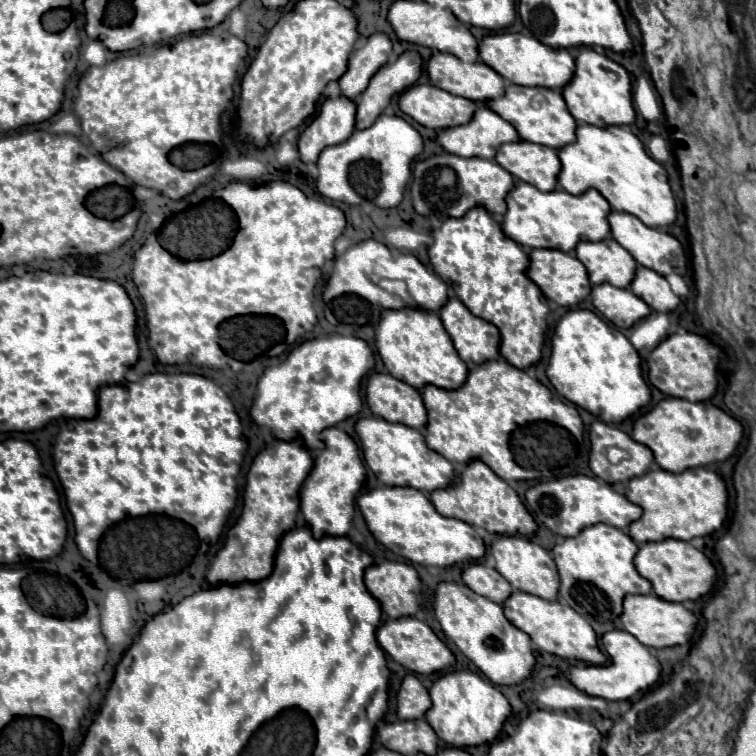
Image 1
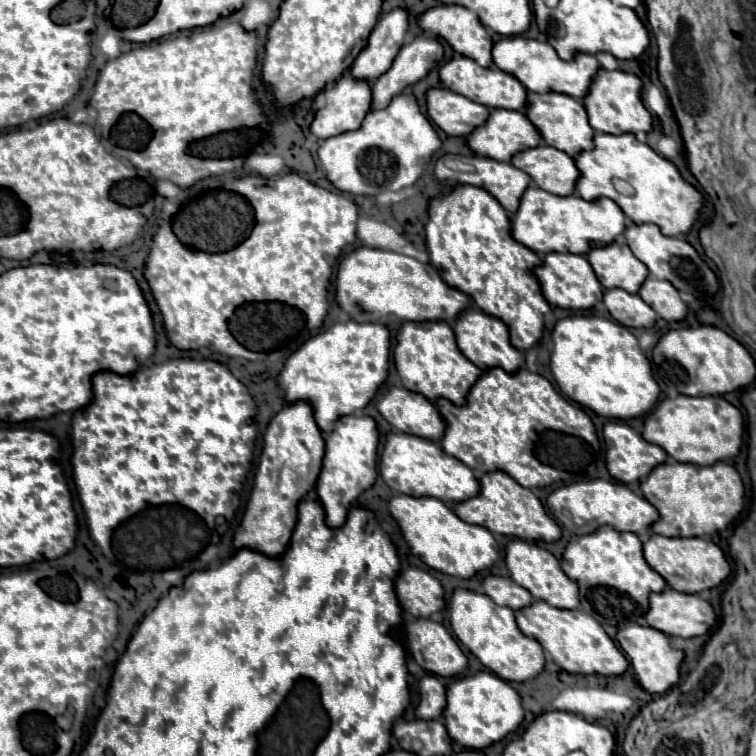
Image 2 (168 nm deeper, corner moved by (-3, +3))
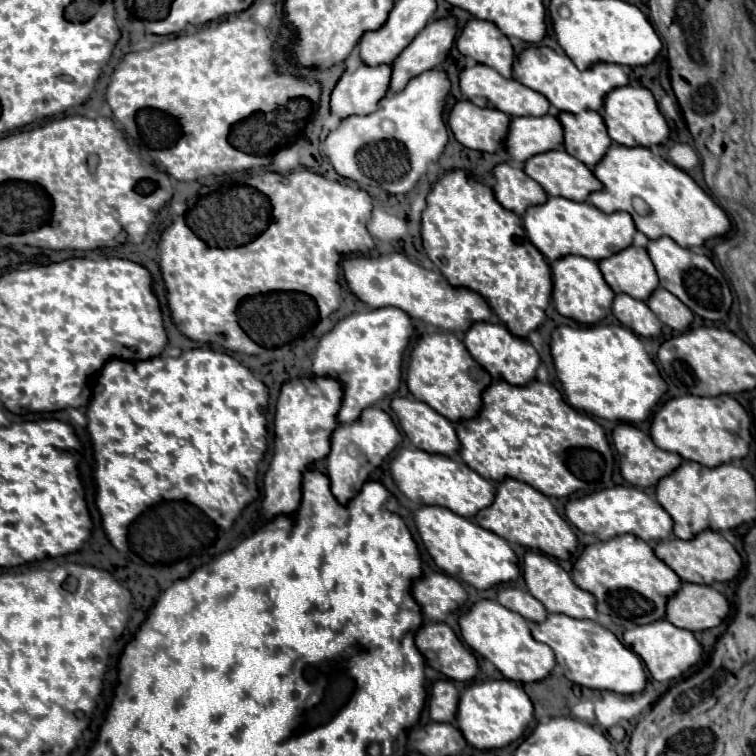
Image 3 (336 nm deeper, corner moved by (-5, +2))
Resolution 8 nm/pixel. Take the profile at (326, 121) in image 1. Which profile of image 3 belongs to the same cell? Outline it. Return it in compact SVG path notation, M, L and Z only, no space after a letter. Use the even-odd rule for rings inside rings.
M361 64L353 74L343 74L331 92L331 114L341 120L377 110L377 102L389 88L391 66L365 66Z

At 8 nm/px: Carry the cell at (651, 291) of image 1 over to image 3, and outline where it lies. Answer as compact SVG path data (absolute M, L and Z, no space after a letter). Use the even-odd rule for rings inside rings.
M655 288L647 302L657 318L677 332L685 332L693 322L693 312L665 288Z

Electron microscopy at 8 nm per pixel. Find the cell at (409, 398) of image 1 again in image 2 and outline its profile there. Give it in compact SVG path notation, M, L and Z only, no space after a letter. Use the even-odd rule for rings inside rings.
M391 387L379 399L377 409L401 433L411 433L435 443L443 437L443 417L437 407L419 393Z

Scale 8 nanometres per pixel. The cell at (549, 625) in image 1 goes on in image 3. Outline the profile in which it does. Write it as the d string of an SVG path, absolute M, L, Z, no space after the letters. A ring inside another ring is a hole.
M547 614L543 622L529 622L529 628L535 640L547 644L555 652L557 664L563 668L563 674L571 682L585 686L585 688L593 688L593 690L611 690L617 694L637 694L645 688L645 672L643 672L643 664L637 658L637 654L629 650L627 646L623 646L613 632L609 632L595 620L577 620L565 614Z

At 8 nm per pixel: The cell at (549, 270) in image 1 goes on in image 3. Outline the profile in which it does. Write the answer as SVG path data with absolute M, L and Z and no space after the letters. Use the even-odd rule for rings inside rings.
M563 256L551 264L553 270L553 304L559 314L573 318L581 324L595 324L605 318L613 302L613 290L603 280L595 260L583 256Z

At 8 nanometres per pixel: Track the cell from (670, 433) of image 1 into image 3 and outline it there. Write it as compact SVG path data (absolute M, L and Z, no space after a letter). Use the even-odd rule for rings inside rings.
M689 394L671 398L661 406L661 410L653 416L651 422L651 438L661 450L675 452L683 460L691 460L701 466L713 468L747 456L751 442L749 428L749 414L731 396L723 394L715 398L701 398Z

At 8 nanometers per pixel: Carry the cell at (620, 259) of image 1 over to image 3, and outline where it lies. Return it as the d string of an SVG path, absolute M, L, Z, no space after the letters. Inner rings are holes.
M629 246L599 262L605 282L615 294L629 294L633 298L647 300L659 286L655 266L645 248Z

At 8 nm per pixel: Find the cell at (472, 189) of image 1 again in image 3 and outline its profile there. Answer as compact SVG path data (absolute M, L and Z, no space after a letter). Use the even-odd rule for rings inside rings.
M507 162L497 164L491 174L495 178L495 198L517 216L523 216L527 206L545 202L547 198L545 190L533 178L529 178L523 170L509 166Z

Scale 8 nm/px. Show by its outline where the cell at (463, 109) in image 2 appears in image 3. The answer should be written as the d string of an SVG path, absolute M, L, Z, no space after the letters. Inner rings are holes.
M457 100L447 116L455 140L481 152L501 152L511 116L493 108L479 108L469 100Z

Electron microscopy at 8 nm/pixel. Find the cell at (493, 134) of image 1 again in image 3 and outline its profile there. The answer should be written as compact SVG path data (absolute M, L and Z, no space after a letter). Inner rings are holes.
M533 116L533 118L511 118L507 136L505 136L505 152L513 162L525 162L535 154L547 150L563 148L561 124L555 116Z

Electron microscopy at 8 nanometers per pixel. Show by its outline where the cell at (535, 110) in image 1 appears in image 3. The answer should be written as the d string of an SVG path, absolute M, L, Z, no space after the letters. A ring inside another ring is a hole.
M583 110L579 114L559 112L557 120L563 128L565 150L585 166L593 168L611 146L611 138L605 134L601 114L595 110Z

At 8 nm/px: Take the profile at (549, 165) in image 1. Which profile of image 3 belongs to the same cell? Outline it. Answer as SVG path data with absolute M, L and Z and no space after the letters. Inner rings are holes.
M565 150L535 154L525 162L525 174L537 180L547 194L585 202L587 196L601 188L593 172Z

